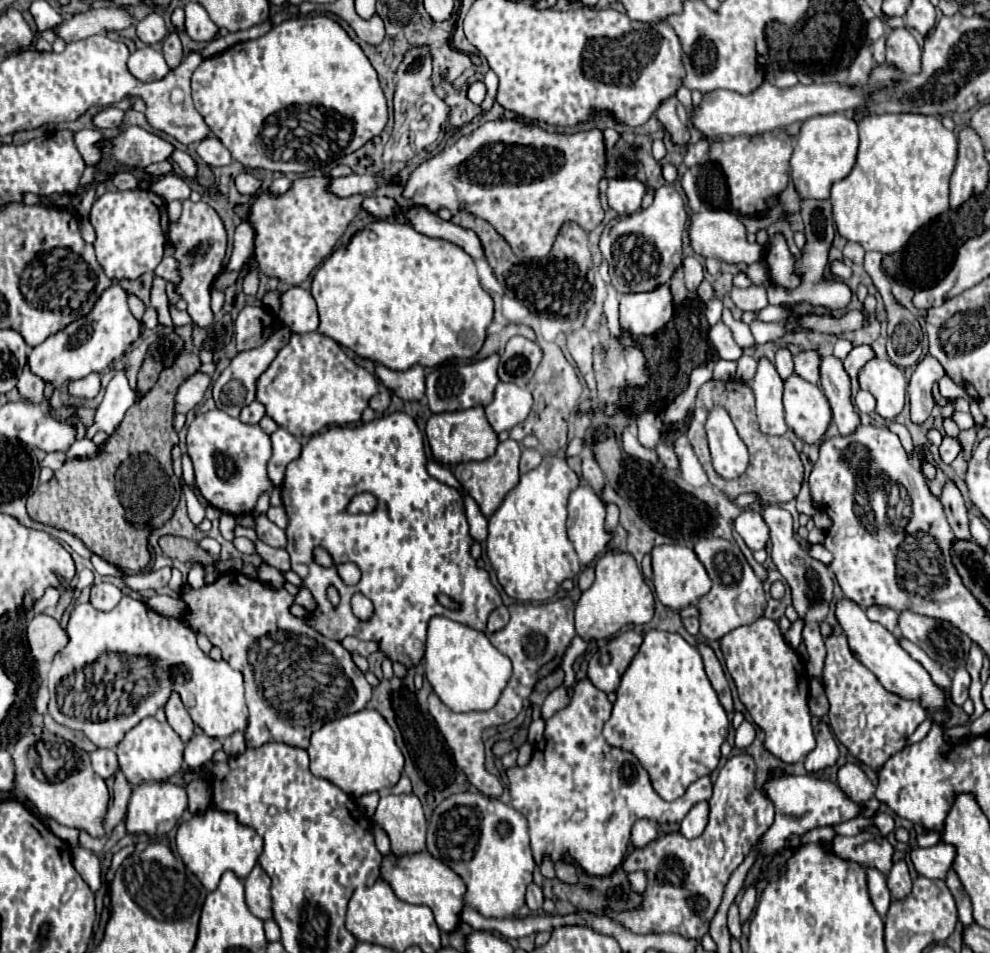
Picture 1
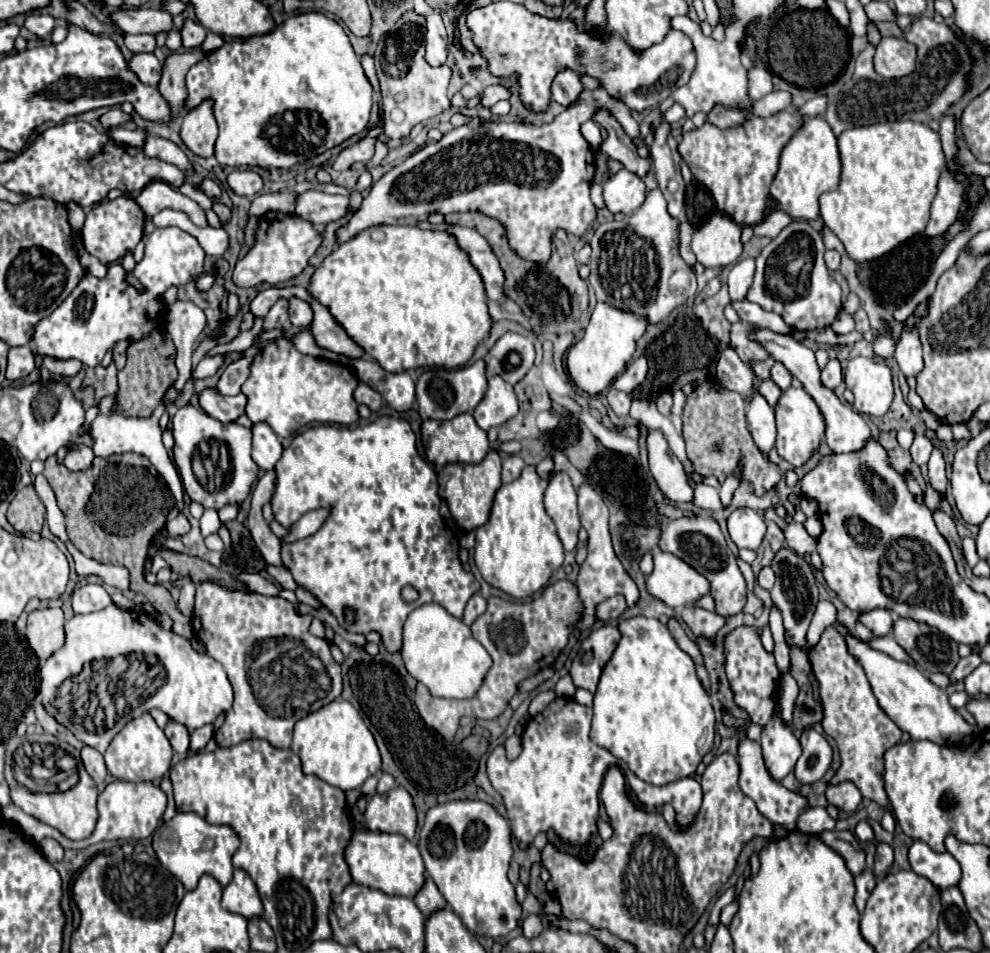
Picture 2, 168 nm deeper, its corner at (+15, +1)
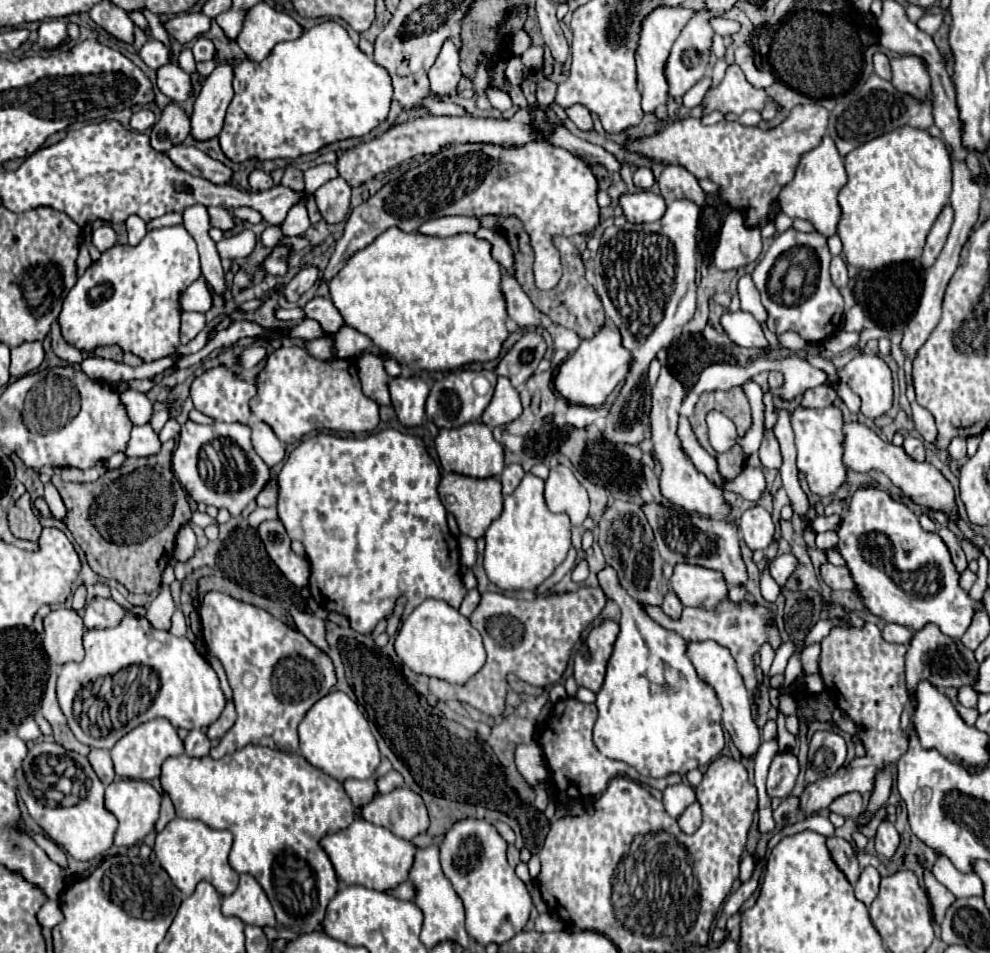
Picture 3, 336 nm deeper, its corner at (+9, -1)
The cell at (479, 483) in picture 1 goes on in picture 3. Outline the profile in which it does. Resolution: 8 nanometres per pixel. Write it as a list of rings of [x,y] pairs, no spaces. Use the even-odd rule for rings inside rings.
[[[444,473],[438,493],[440,499],[444,501],[448,513],[452,513],[456,517],[456,523],[460,527],[462,535],[468,535],[472,539],[478,539],[486,533],[486,529],[490,527],[490,523],[494,519],[498,519],[498,515],[502,513],[502,491],[500,491],[500,481],[498,479],[474,479],[474,477],[464,477],[458,473]],[[452,497],[452,499],[448,499]]]

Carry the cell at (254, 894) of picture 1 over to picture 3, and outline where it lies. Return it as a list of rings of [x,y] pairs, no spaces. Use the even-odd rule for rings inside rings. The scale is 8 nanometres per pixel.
[[[240,875],[238,889],[222,899],[222,913],[242,919],[244,925],[278,925],[264,889],[252,875]]]

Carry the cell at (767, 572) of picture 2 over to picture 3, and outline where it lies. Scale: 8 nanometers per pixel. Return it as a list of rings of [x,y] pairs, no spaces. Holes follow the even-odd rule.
[[[784,553],[784,555],[778,555],[772,565],[770,565],[770,571],[772,571],[772,577],[774,581],[784,587],[784,583],[788,581],[788,577],[796,571],[796,565],[798,565],[798,559],[794,557],[794,553]]]

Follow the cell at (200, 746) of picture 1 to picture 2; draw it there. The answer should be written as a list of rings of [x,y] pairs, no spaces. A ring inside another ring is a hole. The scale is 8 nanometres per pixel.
[[[204,725],[200,729],[196,729],[192,735],[190,735],[190,751],[192,753],[198,753],[206,747],[206,743],[212,739],[214,731],[212,731],[212,725]]]

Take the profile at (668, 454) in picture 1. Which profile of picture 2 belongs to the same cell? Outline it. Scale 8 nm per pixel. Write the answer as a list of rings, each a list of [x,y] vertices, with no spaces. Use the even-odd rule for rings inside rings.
[[[648,431],[648,459],[650,473],[658,487],[670,501],[692,501],[692,487],[688,485],[680,461],[668,461],[668,443],[660,431]]]

